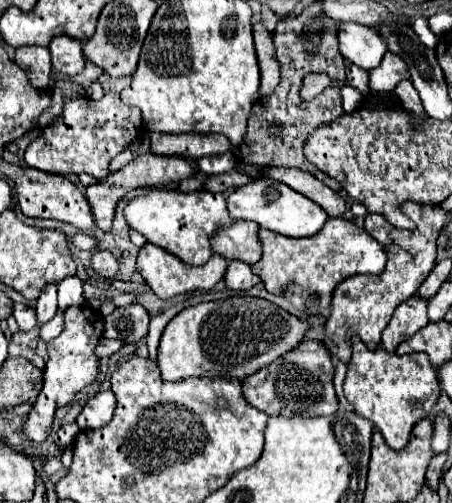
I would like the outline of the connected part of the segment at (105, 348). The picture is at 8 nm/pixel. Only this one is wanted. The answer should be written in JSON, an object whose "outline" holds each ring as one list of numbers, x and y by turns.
{"outline":[[102,338,96,346,96,356,104,358,104,356,112,356,114,352,118,352,124,346,124,342,120,340,110,340,110,338]]}

